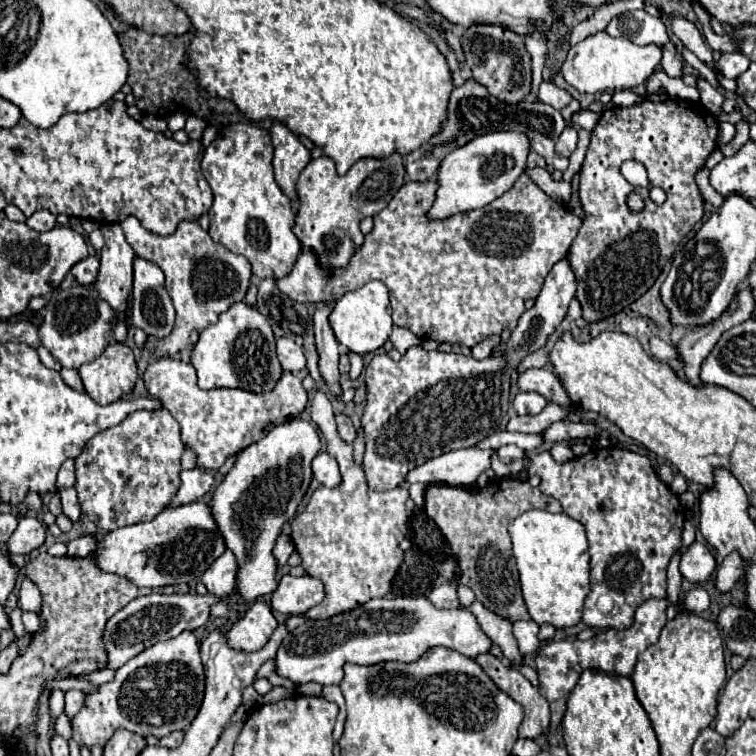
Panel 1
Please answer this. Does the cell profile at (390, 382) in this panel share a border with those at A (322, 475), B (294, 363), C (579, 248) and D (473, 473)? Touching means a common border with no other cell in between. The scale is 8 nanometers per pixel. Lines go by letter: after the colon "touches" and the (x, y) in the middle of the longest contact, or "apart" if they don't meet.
A: apart
B: apart
C: touches (573, 272)
D: touches (435, 457)

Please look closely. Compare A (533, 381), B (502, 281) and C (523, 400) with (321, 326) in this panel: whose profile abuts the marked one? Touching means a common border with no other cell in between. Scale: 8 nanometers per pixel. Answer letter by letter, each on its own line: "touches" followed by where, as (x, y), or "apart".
A: apart
B: touches (325, 302)
C: apart

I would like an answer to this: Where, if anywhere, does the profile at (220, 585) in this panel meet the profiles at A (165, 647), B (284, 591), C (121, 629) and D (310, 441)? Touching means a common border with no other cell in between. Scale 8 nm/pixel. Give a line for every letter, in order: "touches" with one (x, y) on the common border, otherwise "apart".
A: apart
B: apart
C: touches (215, 595)
D: touches (236, 567)

